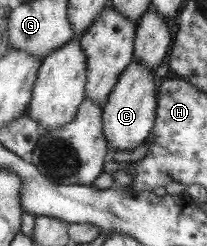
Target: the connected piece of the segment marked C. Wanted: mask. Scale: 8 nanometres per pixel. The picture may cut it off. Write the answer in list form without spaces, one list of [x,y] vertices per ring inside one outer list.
[[[136,59],[125,66],[118,75],[116,86],[102,105],[101,120],[105,142],[114,152],[134,150],[143,145],[149,136],[156,115],[157,82],[153,82],[153,72],[141,65]]]

